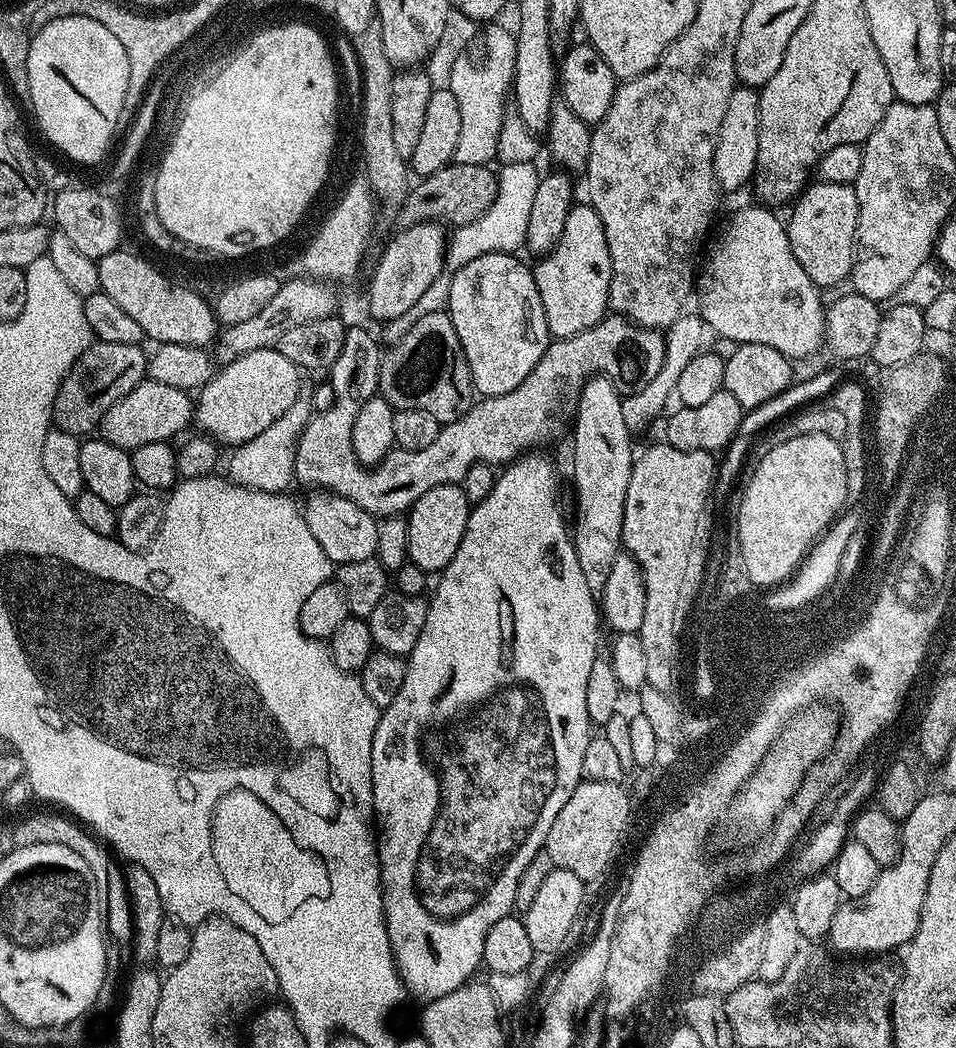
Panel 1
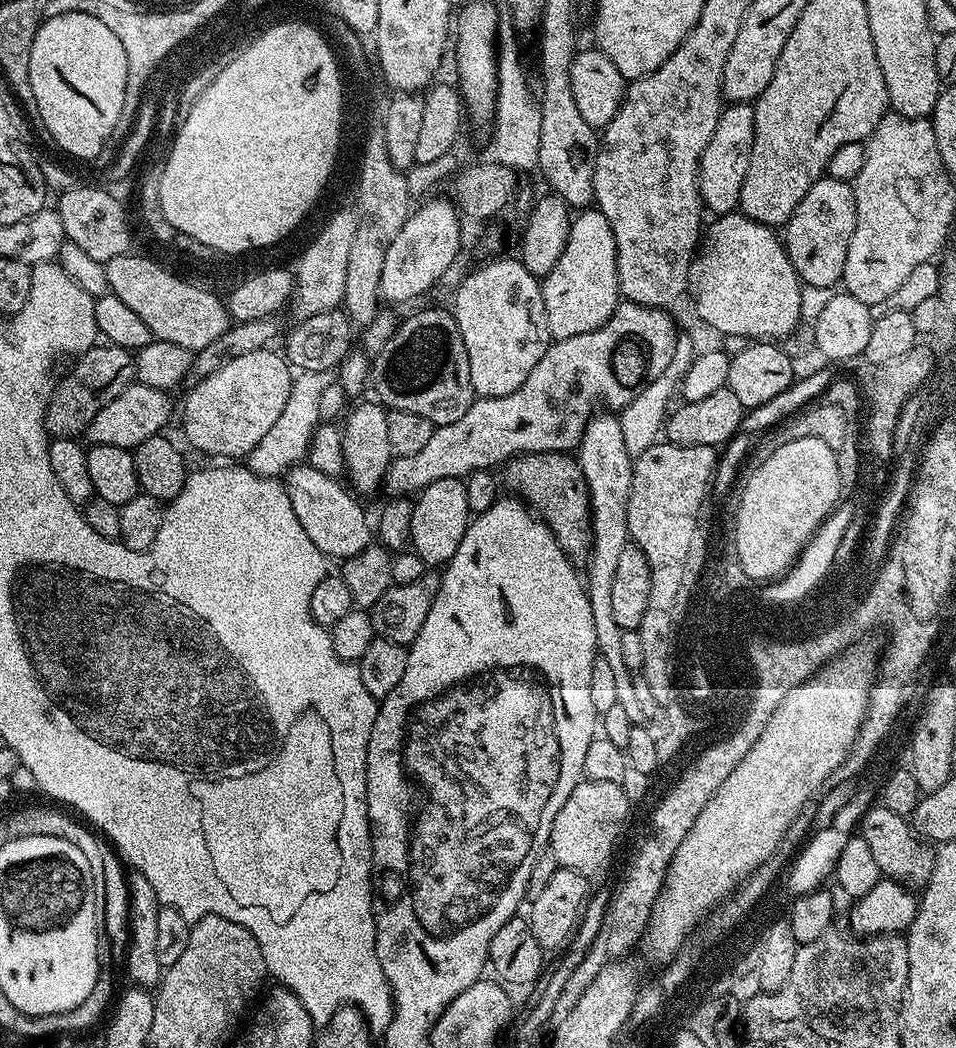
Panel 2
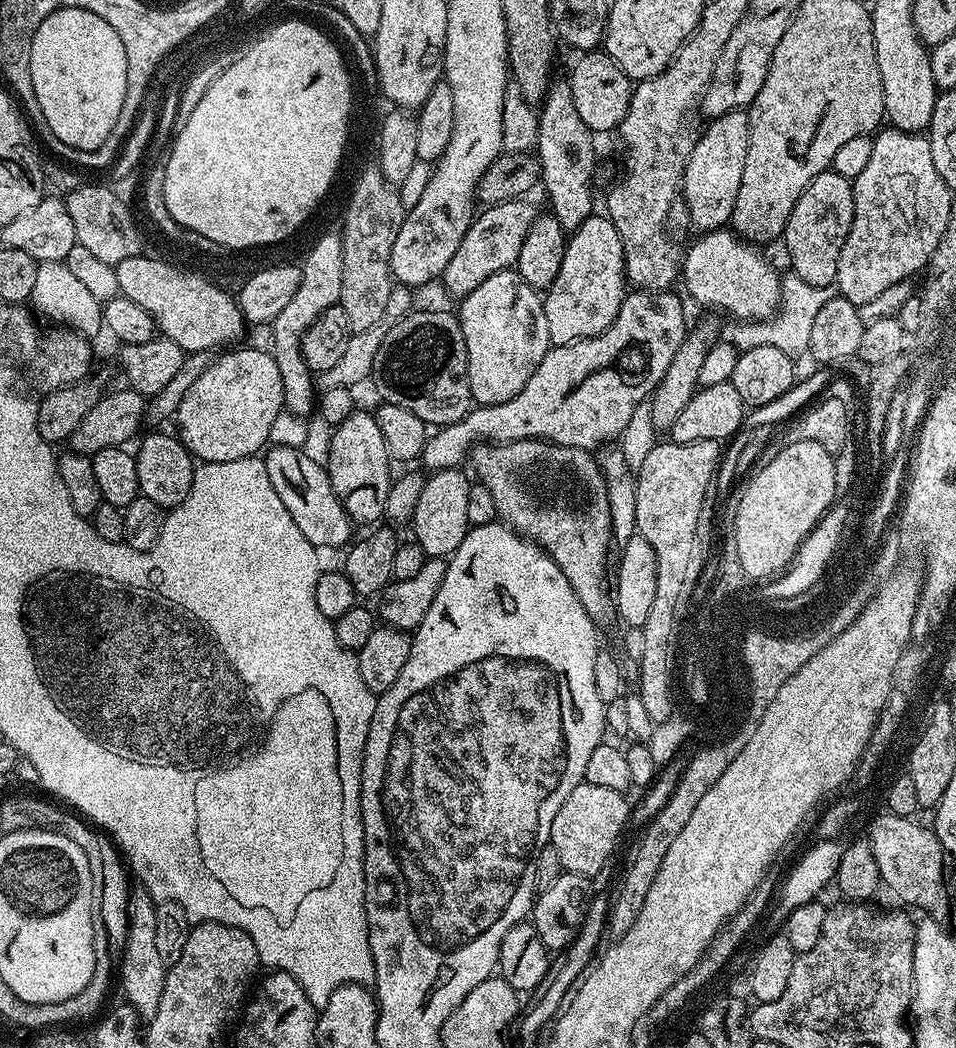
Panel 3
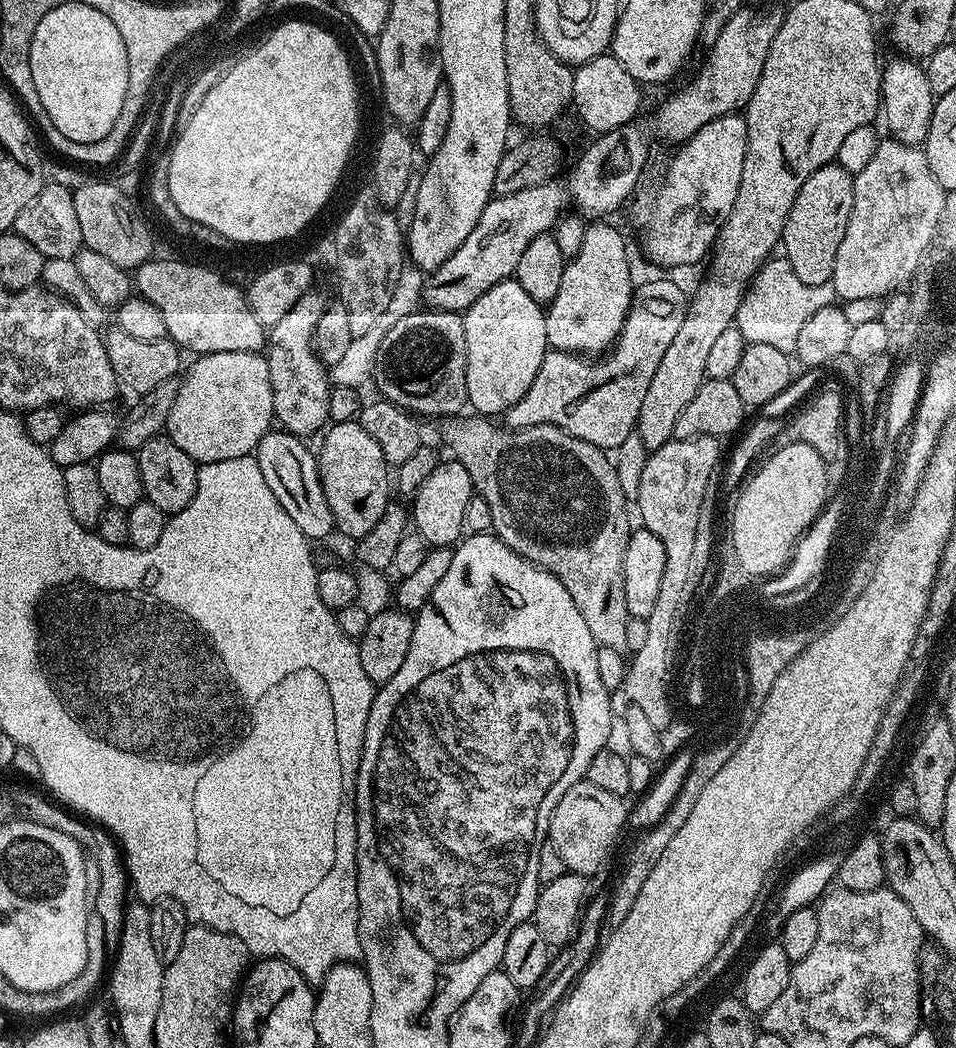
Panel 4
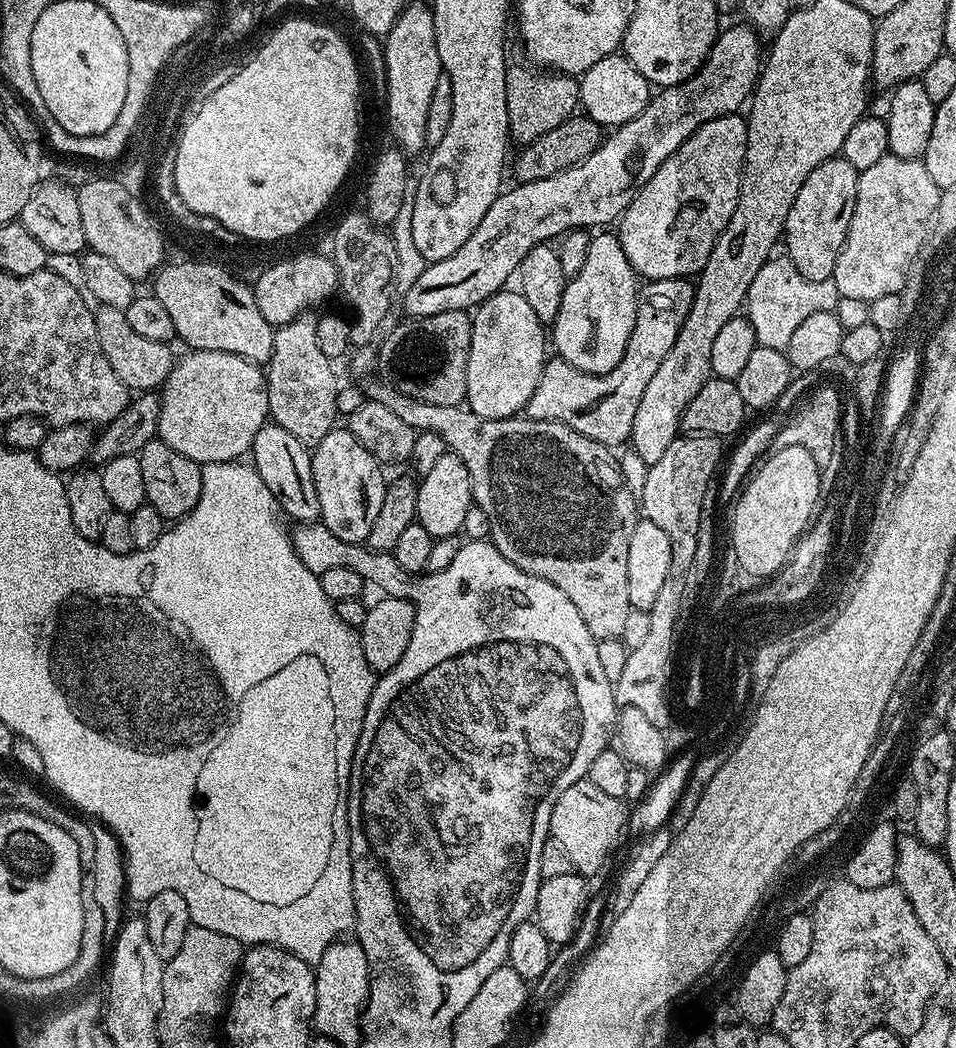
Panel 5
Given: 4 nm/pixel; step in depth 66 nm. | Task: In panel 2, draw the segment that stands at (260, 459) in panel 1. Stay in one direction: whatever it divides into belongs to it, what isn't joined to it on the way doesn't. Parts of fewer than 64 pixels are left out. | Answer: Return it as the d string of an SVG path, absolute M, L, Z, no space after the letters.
M323 371L300 372L295 381L290 398L286 398L286 406L282 414L270 426L270 431L263 436L262 442L254 446L246 457L246 467L260 476L280 478L293 465L301 463L308 455L308 445L312 443L312 436L322 423L320 417L320 399L328 388L328 383L334 380L333 373Z

